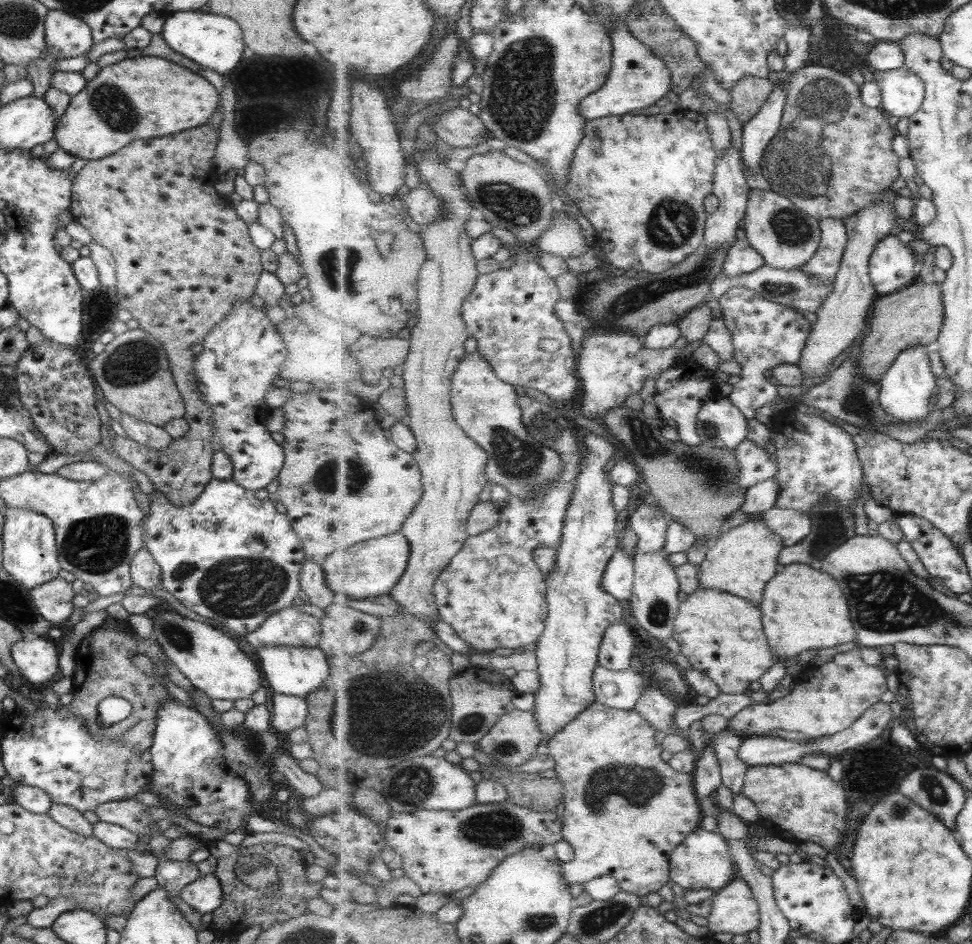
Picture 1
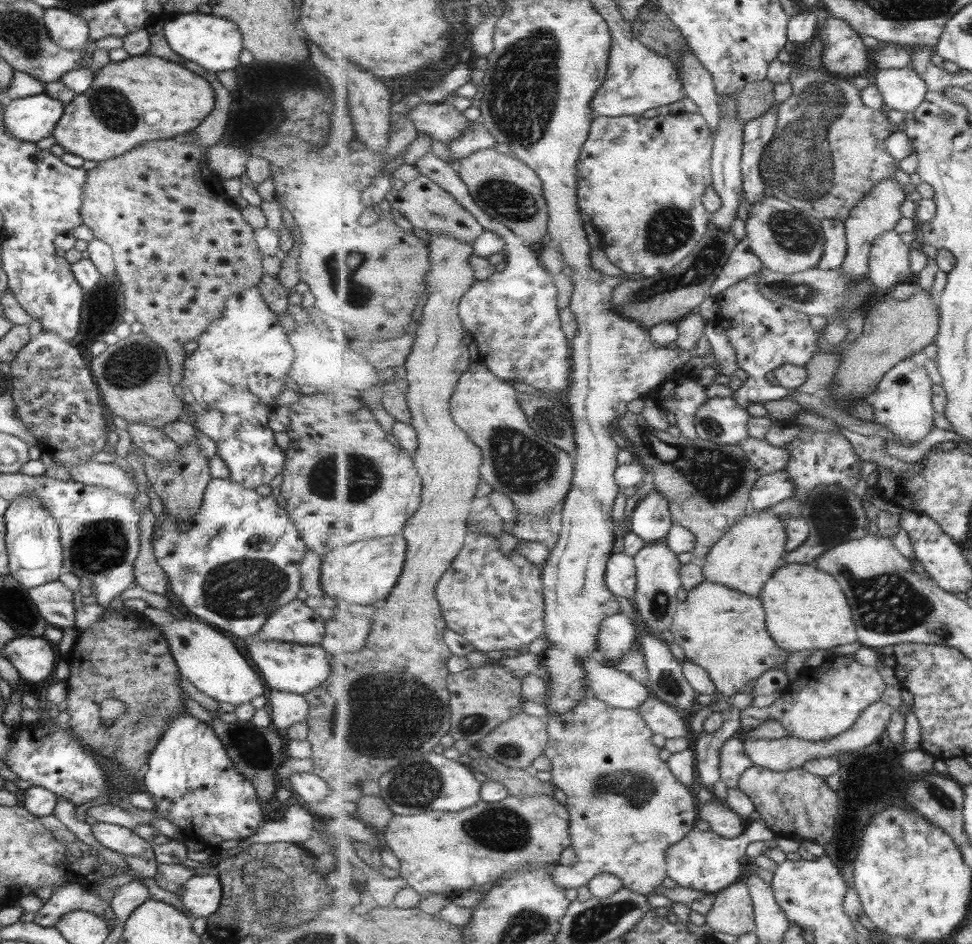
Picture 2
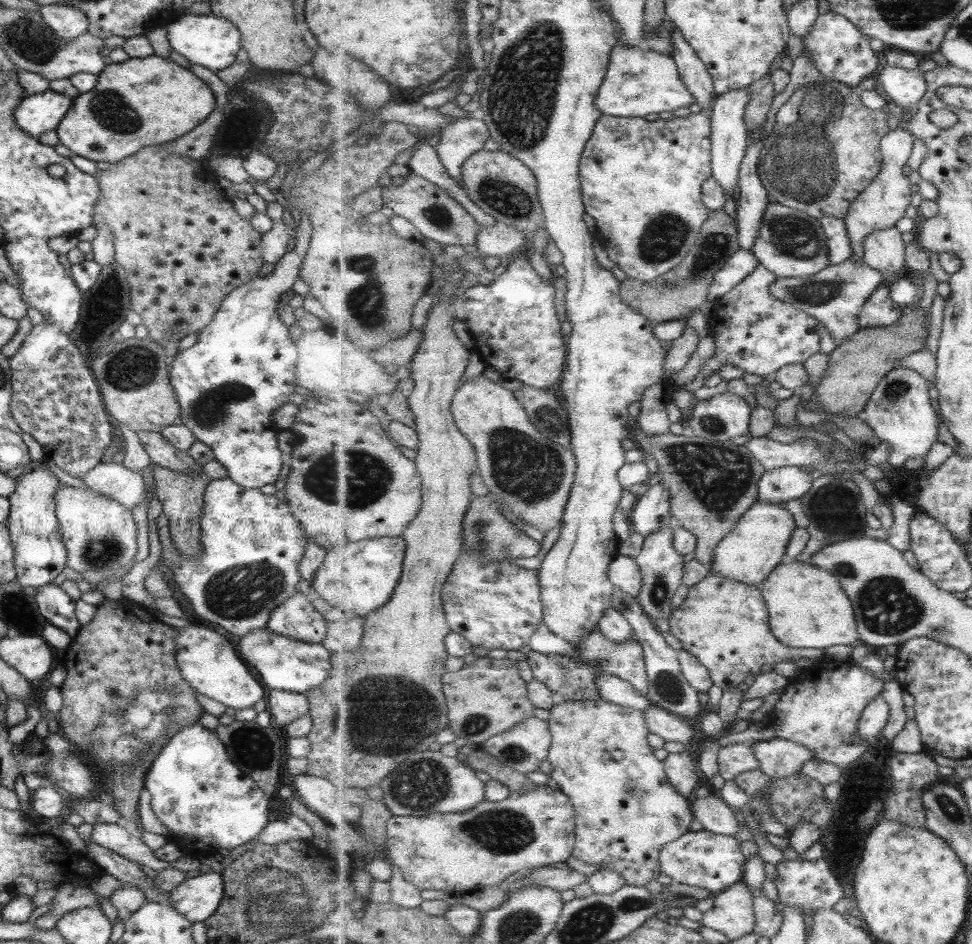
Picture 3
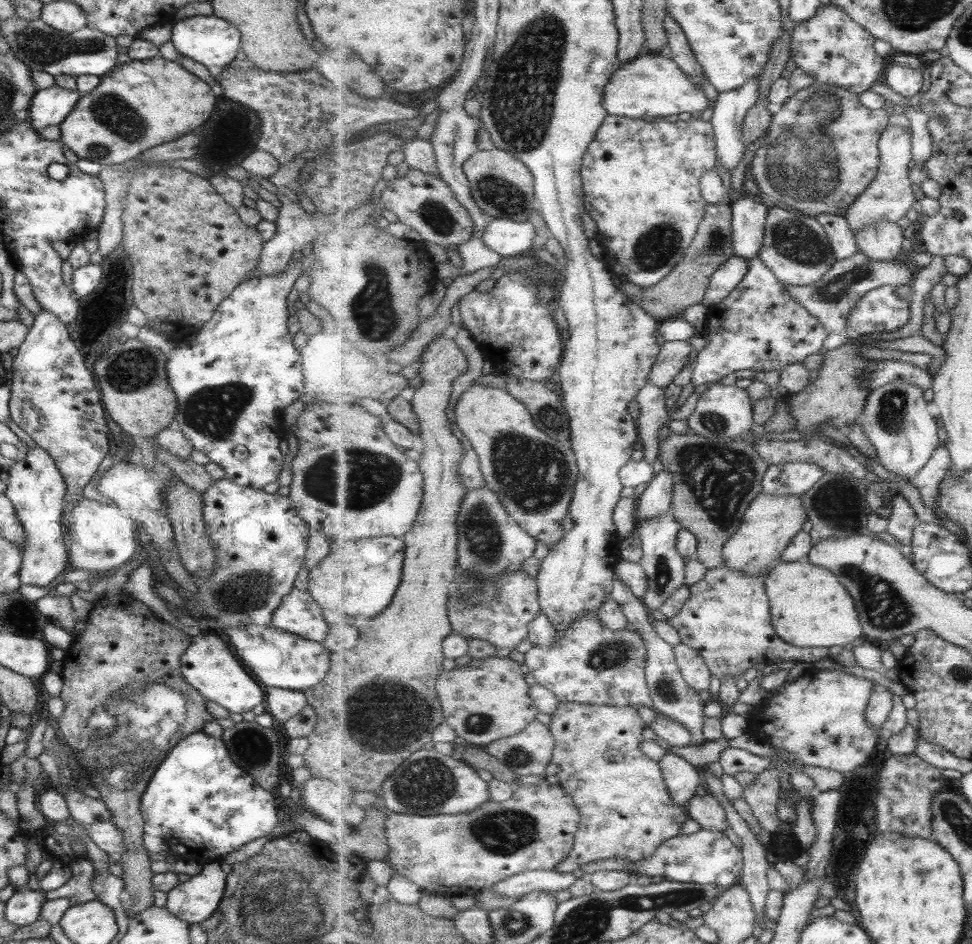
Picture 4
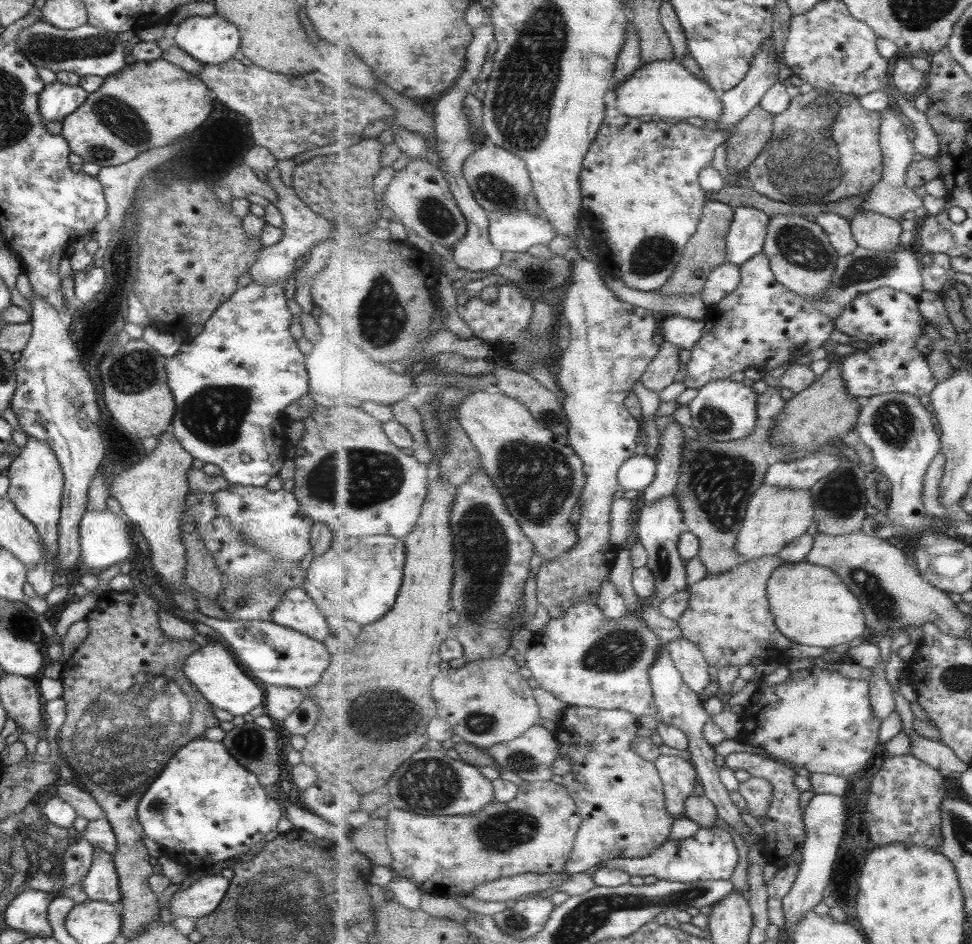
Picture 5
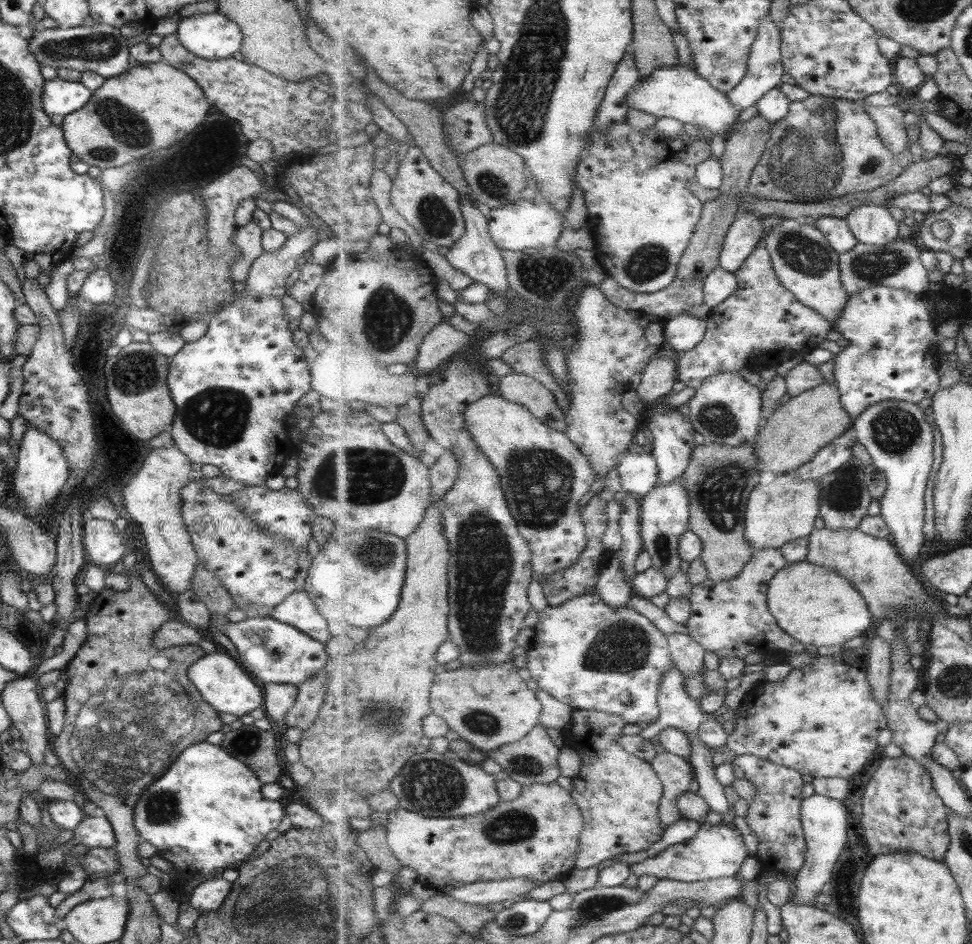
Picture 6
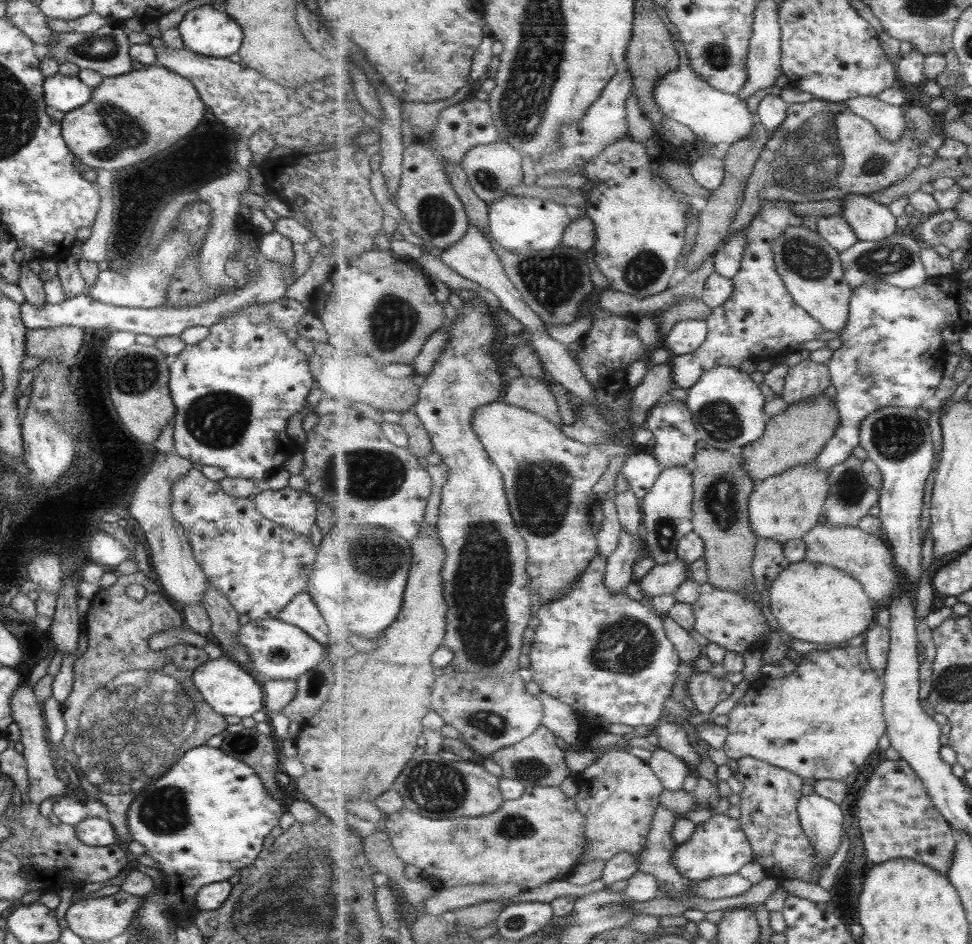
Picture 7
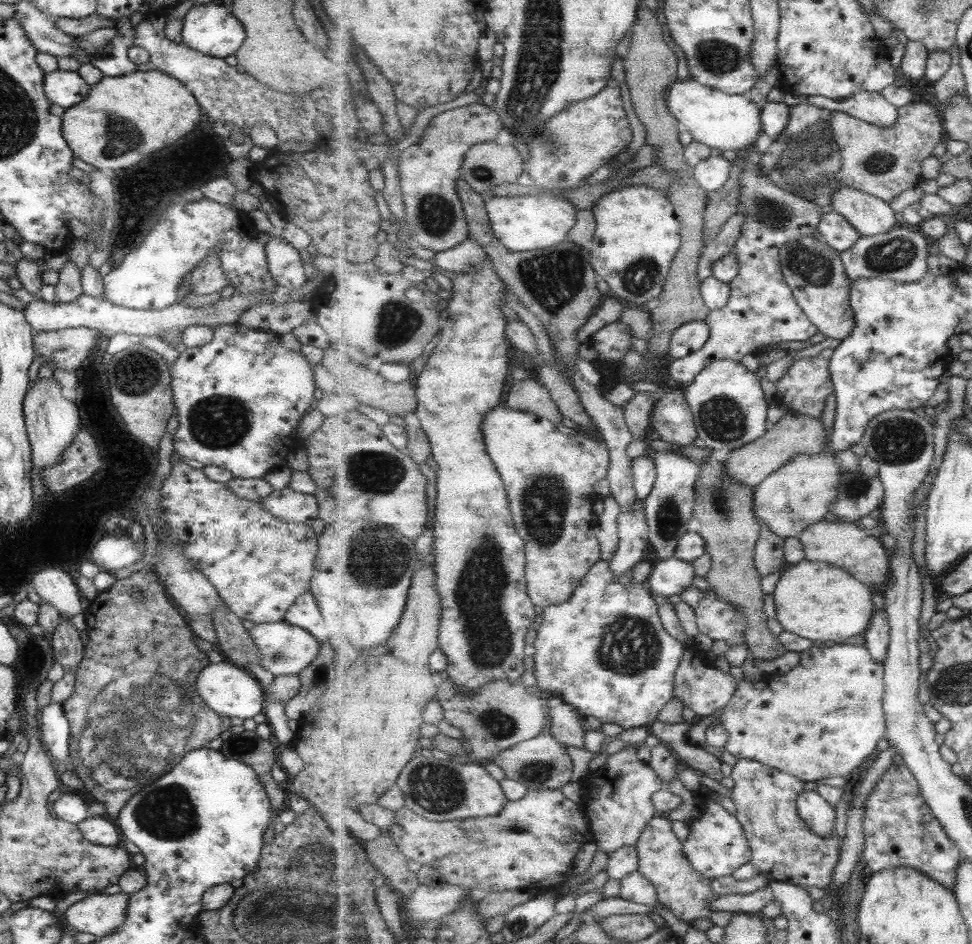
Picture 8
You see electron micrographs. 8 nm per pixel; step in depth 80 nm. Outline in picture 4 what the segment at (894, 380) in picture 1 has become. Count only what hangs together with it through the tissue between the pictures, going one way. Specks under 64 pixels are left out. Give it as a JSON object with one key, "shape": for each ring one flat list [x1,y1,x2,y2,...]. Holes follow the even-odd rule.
{"shape":[[905,379,897,382,897,384,889,384,879,389,873,389,867,399,865,410,863,410,863,414,858,421,863,433,873,444,880,464,891,474,899,474,901,477,897,477,897,480,903,479,910,484,912,484,914,476,926,466,935,450,942,444,939,436,937,436,939,424,937,424,936,412,932,404,925,400,923,391,920,386]]}

